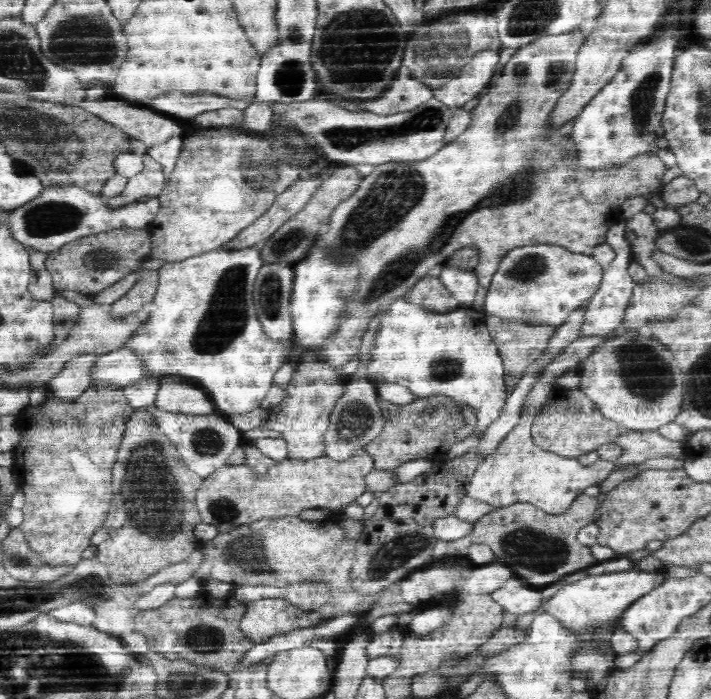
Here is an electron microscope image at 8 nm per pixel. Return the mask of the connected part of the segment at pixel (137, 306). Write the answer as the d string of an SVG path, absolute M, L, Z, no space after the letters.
M139 267L135 272L136 280L130 286L130 290L110 306L116 317L124 317L143 309L144 305L152 302L156 294L159 285L159 270L150 268L142 270Z

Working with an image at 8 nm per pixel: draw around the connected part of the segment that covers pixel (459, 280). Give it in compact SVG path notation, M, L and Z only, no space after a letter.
M442 266L439 279L448 292L459 302L460 307L473 306L478 286L473 271Z

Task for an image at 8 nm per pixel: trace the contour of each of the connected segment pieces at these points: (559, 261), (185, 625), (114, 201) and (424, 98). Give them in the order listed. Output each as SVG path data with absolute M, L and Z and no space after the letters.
M552 243L512 250L500 261L478 310L486 317L520 319L530 325L556 328L570 314L586 310L603 279L604 267L590 254L574 253Z
M205 593L191 599L172 598L164 602L162 606L139 612L134 618L135 629L146 638L148 647L154 653L162 654L168 659L188 660L197 666L229 675L237 668L240 658L253 645L253 642L246 638L239 628L245 609L246 604L236 600L231 594L220 599Z
M144 156L142 164L144 170L131 176L126 189L120 196L108 199L103 198L103 204L109 210L124 208L124 206L133 204L137 199L144 196L159 197L159 194L165 190L162 166L158 162L154 162L150 156Z
M401 66L394 84L372 101L358 103L355 110L370 110L376 114L408 112L433 99L433 88L410 76L410 69Z

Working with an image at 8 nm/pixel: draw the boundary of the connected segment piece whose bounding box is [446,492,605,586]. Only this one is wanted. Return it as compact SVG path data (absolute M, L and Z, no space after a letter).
M585 493L578 494L570 508L562 514L548 514L532 503L516 503L501 509L491 509L470 523L470 532L460 540L446 540L448 550L466 550L468 546L486 543L496 553L498 560L512 568L514 574L530 584L551 585L580 568L596 564L597 558L593 555L590 546L578 542L579 530L593 521L594 514L601 506L605 494L592 497Z

